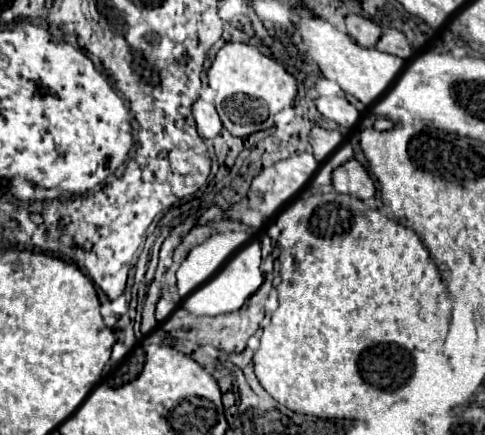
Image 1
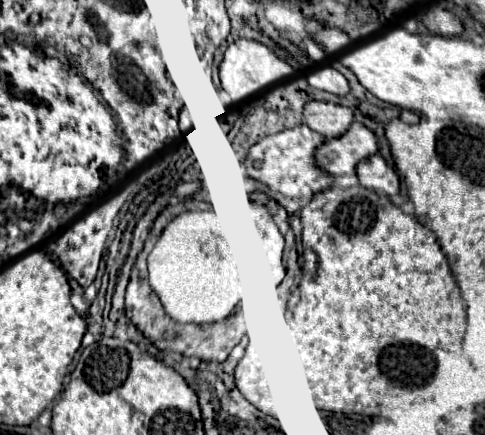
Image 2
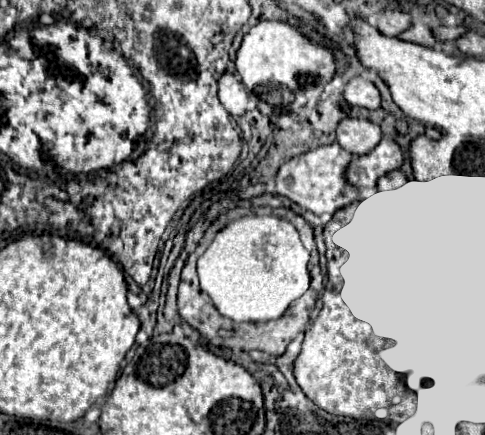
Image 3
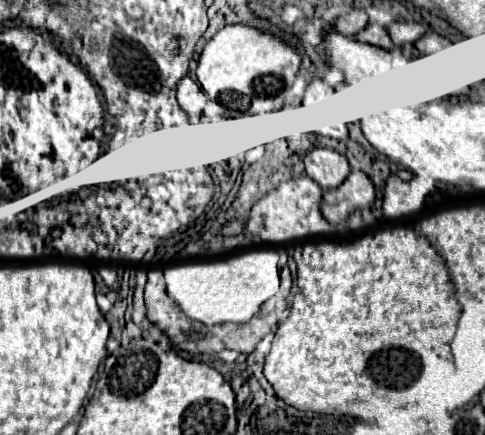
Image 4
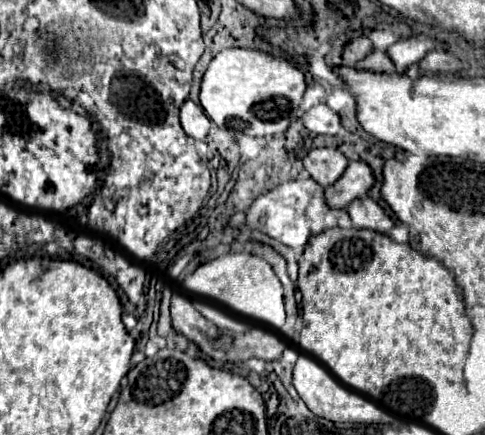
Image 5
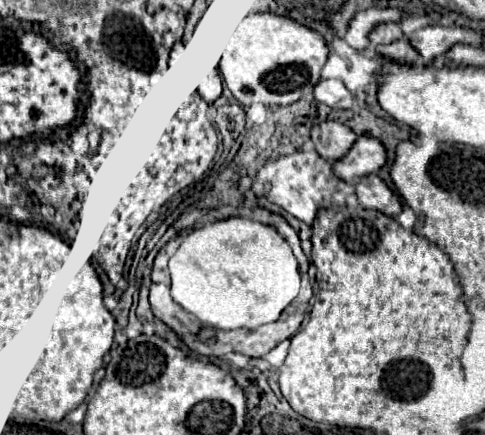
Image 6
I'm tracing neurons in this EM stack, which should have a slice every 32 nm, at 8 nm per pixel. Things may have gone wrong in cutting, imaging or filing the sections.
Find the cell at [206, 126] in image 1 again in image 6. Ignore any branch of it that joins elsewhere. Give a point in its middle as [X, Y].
[210, 87]

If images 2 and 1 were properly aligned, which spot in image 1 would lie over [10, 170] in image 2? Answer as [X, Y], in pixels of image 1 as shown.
[13, 162]

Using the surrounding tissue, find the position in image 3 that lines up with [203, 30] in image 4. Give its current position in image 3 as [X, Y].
[243, 19]

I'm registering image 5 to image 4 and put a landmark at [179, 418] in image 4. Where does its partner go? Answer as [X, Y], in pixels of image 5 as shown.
[208, 426]

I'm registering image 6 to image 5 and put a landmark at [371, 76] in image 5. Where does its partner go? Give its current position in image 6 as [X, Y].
[395, 59]

